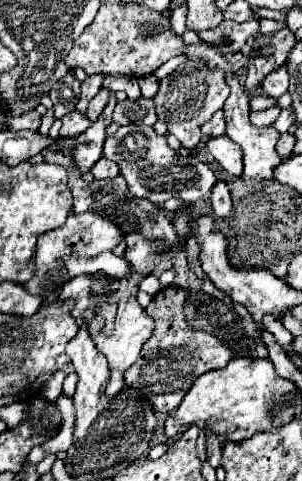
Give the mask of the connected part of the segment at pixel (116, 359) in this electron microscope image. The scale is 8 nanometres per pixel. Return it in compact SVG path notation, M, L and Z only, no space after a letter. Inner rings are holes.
M115 327L113 335L93 335L97 349L109 361L109 385L105 389L107 397L115 397L125 385L123 373L129 369L143 347L143 343L151 337L153 327Z

